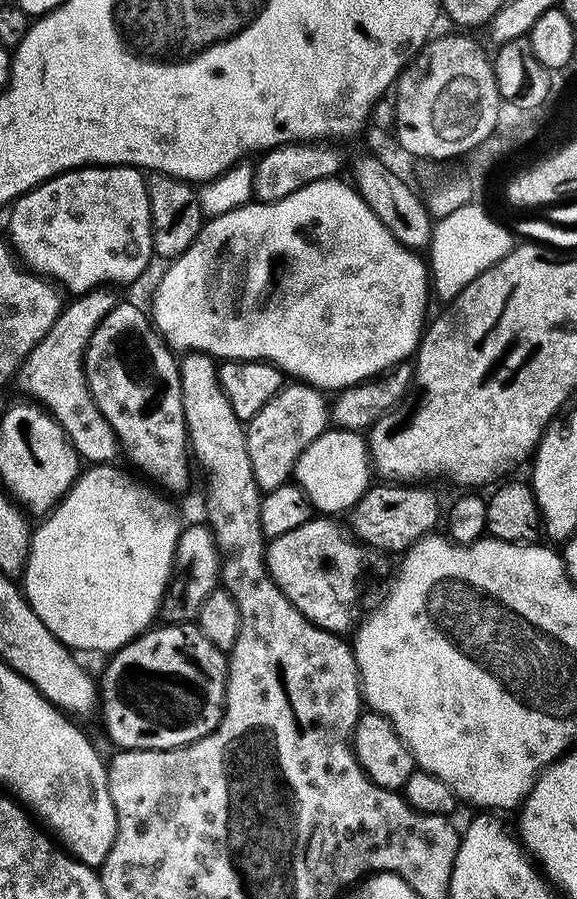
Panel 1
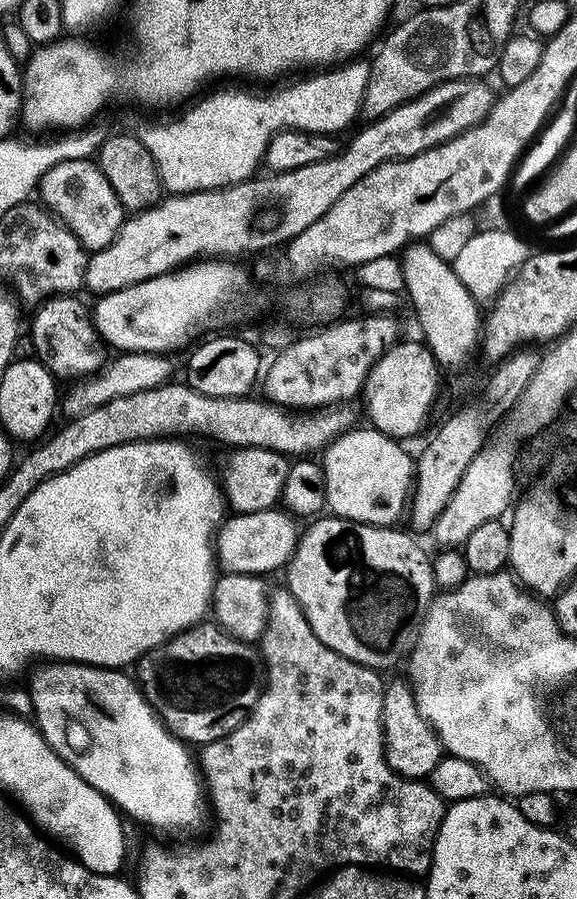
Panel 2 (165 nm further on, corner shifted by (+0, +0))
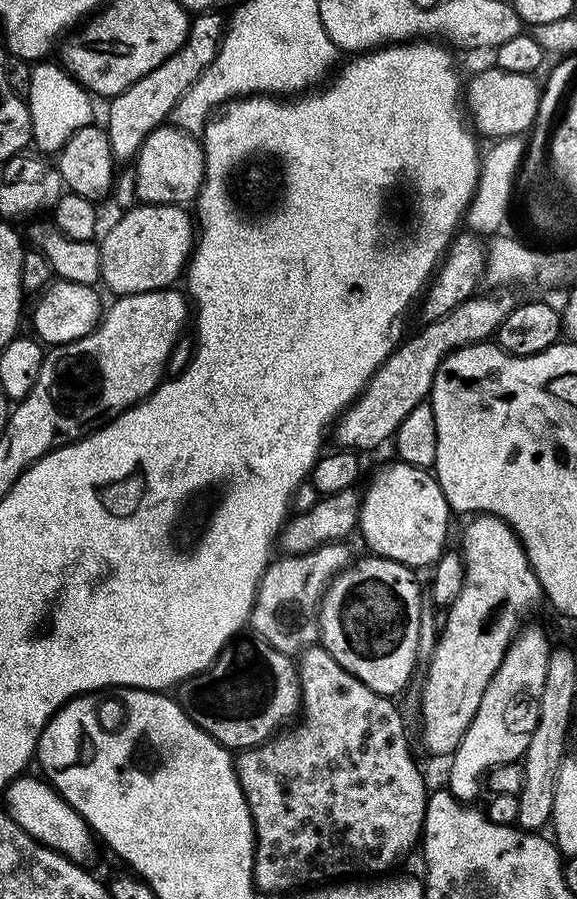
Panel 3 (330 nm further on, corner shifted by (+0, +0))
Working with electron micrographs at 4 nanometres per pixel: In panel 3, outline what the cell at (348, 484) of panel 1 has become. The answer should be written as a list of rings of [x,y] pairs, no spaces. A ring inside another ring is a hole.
[[[395,462],[388,464],[368,484],[368,489],[362,492],[360,501],[360,514],[358,532],[364,535],[368,543],[367,551],[377,556],[385,556],[394,562],[402,562],[413,570],[421,570],[427,566],[435,565],[436,561],[444,555],[448,540],[448,516],[450,509],[448,500],[440,489],[440,483],[429,469],[416,468],[412,464]]]

